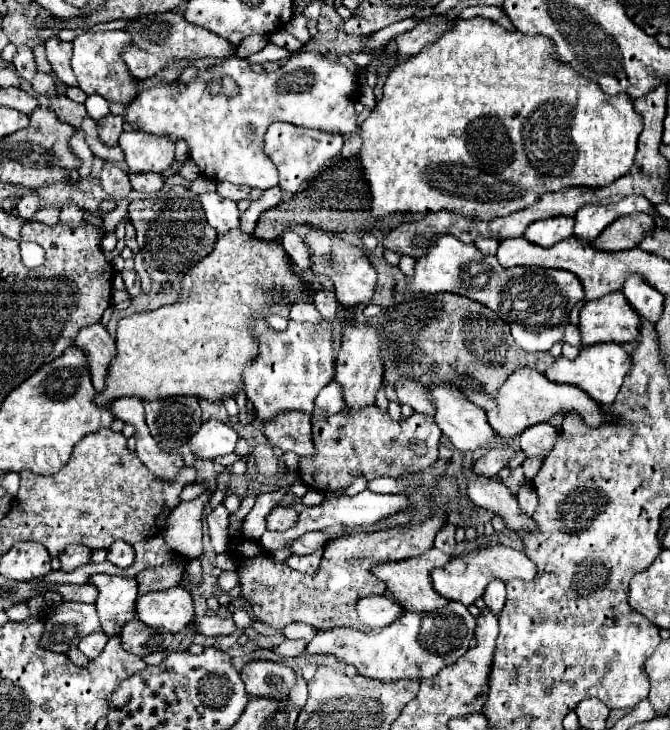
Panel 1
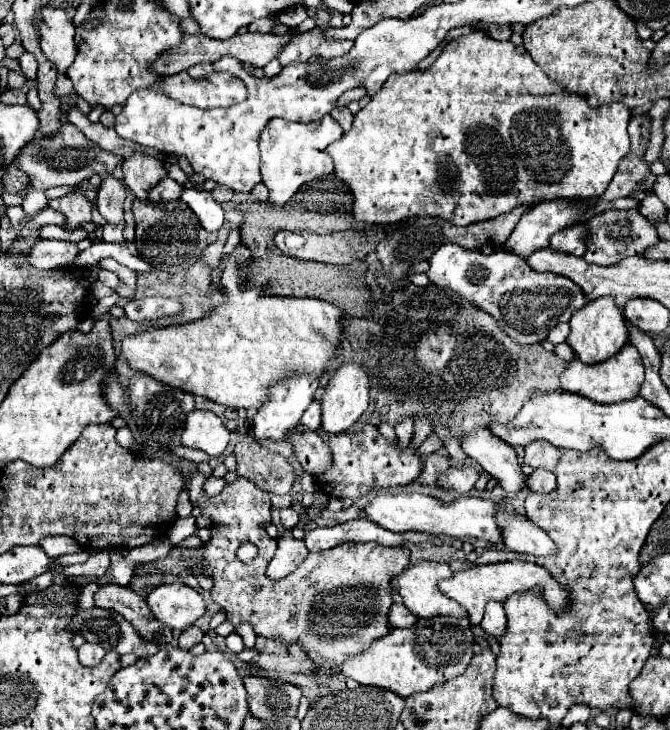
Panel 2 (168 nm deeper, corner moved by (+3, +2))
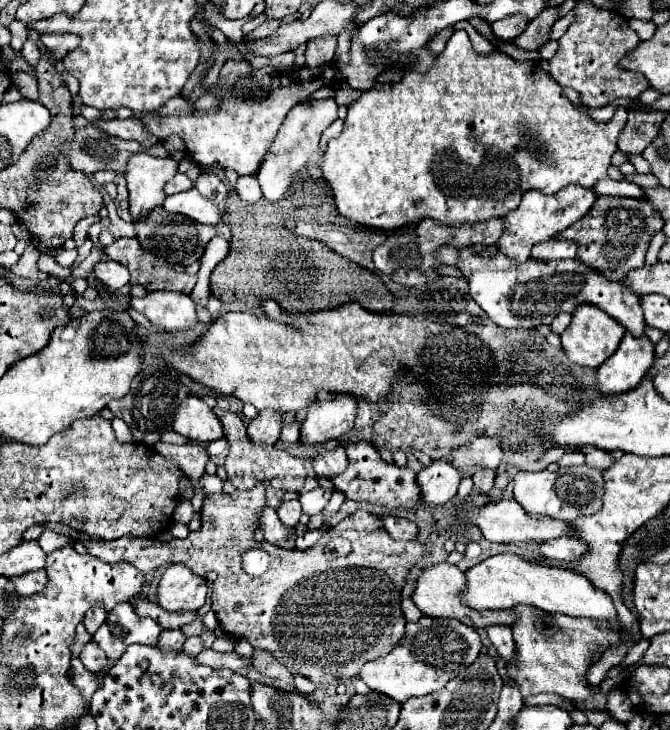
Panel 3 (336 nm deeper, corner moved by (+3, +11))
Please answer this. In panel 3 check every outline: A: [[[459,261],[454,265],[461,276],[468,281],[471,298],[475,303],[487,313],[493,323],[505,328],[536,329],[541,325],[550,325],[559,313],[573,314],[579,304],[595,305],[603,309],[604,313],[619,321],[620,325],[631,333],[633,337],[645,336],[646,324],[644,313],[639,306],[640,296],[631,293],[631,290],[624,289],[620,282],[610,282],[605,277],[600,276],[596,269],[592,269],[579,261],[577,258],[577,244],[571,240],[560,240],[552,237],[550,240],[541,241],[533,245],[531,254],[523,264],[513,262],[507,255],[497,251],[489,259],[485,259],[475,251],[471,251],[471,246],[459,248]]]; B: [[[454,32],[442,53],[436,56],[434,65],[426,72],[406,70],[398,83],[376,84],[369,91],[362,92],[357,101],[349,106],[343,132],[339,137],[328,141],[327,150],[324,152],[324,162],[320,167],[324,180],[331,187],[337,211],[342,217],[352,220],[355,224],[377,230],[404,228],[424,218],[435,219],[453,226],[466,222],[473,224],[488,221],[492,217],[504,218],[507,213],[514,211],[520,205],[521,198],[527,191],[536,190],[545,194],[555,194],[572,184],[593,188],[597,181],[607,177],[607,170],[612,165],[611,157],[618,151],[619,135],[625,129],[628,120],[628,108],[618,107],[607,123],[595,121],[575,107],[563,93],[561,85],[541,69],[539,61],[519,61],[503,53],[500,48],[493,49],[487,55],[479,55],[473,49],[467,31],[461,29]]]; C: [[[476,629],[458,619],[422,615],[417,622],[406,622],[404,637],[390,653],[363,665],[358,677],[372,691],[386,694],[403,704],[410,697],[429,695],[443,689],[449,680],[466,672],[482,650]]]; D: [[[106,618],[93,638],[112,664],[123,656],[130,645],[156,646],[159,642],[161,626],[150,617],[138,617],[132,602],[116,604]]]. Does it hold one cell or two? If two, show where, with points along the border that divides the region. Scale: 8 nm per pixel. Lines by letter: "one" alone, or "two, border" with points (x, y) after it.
A: two, border (530, 255), (532, 258), (541, 260), (575, 258)
B: one
C: one
D: one

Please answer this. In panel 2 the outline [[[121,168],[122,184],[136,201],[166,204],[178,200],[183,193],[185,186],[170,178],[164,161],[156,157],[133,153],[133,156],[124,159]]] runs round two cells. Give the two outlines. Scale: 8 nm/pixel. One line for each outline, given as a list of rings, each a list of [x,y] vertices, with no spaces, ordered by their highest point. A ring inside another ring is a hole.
[[[133,153],[133,156],[124,159],[121,168],[124,177],[122,184],[136,201],[145,204],[150,201],[151,189],[168,176],[164,161],[144,153]]]
[[[164,178],[163,181],[158,182],[158,186],[154,186],[154,189],[150,191],[150,201],[160,204],[166,204],[167,202],[173,202],[178,200],[183,193],[184,185],[178,184],[175,179]]]

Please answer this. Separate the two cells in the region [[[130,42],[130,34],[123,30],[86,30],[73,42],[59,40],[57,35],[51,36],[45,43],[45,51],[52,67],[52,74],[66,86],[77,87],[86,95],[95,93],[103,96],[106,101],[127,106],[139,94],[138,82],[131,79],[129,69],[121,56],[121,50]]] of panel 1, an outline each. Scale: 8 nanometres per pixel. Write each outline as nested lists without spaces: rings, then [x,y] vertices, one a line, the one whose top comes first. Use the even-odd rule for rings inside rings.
[[[123,30],[91,31],[79,34],[73,42],[71,66],[77,78],[77,88],[86,95],[98,94],[106,101],[129,105],[139,94],[138,82],[131,79],[128,67],[123,61],[121,50],[130,44],[130,34]]]
[[[53,35],[45,43],[45,51],[54,77],[68,87],[77,87],[77,78],[71,66],[72,42],[59,40],[57,35]]]

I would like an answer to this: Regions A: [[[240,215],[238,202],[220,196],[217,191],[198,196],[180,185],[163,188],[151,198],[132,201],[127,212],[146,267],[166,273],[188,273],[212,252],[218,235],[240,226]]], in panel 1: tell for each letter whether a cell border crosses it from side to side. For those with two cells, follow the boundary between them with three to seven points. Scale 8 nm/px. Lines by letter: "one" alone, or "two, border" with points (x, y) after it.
A: two, border (199, 196), (199, 202), (206, 222), (219, 234)

